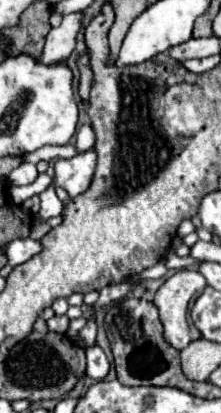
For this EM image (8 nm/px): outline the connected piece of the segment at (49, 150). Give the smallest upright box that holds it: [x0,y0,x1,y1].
[24,143,76,163]

